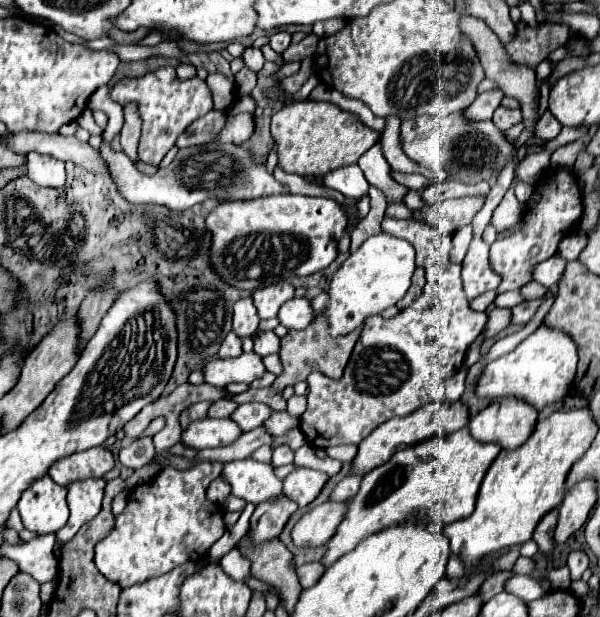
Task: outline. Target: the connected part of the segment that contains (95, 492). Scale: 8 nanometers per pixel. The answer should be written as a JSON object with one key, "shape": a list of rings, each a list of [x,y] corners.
{"shape":[[[91,478],[85,482],[73,482],[73,486],[69,486],[67,504],[71,516],[67,524],[57,532],[57,544],[71,540],[85,522],[93,520],[101,512],[105,484],[107,482],[103,478]]]}

